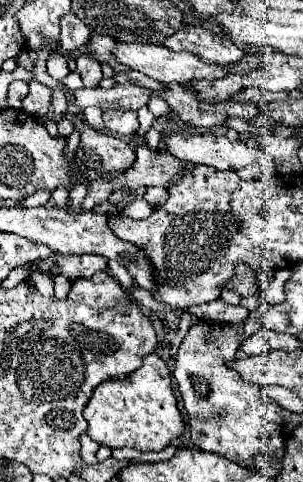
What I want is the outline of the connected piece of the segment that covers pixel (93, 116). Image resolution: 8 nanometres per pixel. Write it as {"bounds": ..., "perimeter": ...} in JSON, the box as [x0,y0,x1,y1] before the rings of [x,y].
{"bounds":[83,108,105,130],"perimeter":[[[87,108],[85,112],[83,112],[83,118],[87,120],[87,124],[89,126],[93,126],[95,130],[103,130],[105,128],[105,124],[103,124],[103,120],[101,120],[101,114],[103,114],[103,110],[99,110],[99,108]]]}

